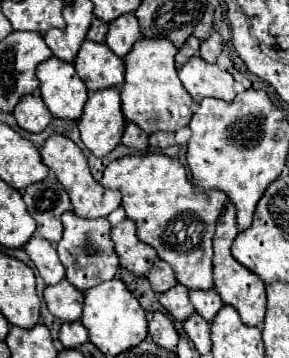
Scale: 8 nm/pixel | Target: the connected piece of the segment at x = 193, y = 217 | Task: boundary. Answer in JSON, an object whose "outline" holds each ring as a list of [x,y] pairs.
{"outline":[[[140,152],[128,154],[110,162],[100,180],[106,188],[118,188],[122,192],[122,206],[126,214],[136,222],[138,238],[150,244],[158,256],[168,262],[176,274],[176,280],[188,288],[212,288],[212,232],[216,230],[216,220],[222,214],[228,198],[224,192],[196,192],[188,180],[188,170],[178,158],[170,158],[162,152]]]}

